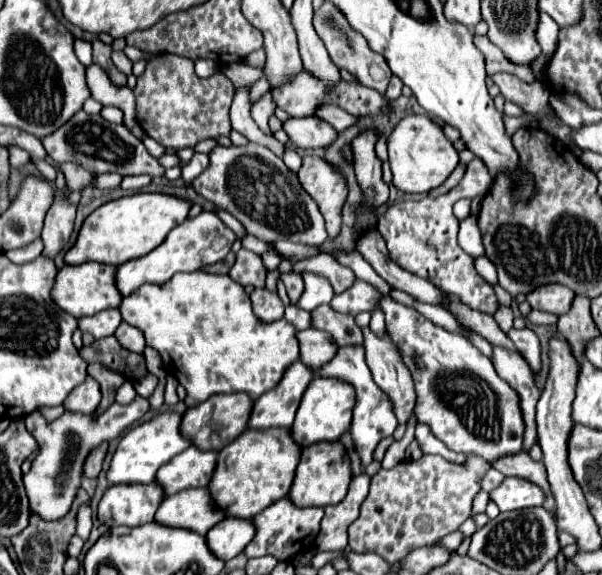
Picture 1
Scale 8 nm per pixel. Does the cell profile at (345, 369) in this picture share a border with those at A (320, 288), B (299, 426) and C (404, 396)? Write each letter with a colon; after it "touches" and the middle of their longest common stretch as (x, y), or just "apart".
A: apart
B: touches (349, 386)
C: touches (378, 384)

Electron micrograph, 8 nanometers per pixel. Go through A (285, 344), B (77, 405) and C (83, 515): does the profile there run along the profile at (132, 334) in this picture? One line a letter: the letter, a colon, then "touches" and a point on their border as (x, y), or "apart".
A: touches (137, 327)
B: apart
C: apart

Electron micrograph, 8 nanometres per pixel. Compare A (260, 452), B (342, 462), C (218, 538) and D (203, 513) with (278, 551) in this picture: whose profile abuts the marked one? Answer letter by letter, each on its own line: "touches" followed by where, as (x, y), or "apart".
A: touches (268, 506)
B: touches (302, 507)
C: touches (253, 537)
D: apart

